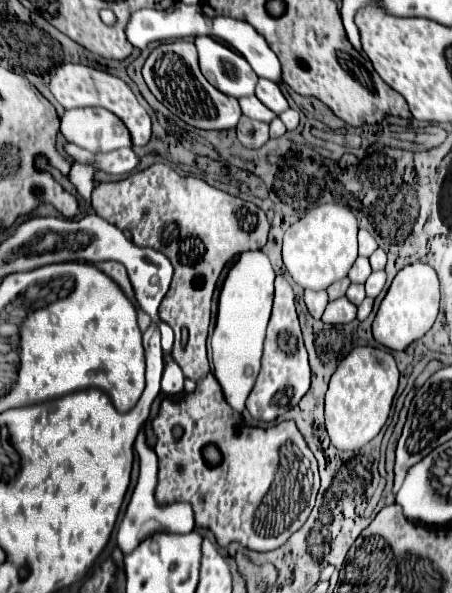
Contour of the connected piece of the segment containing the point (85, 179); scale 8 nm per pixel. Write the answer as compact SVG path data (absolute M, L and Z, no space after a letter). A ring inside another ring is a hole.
M73 165L71 167L71 183L84 201L91 201L91 189L93 189L93 173L95 169L89 165Z

